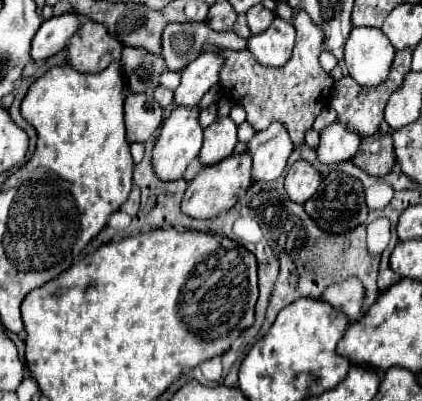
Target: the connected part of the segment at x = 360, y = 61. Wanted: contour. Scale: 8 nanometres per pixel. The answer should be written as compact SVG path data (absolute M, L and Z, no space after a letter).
M353 28L345 46L349 76L361 86L379 86L389 78L395 48L379 28Z

